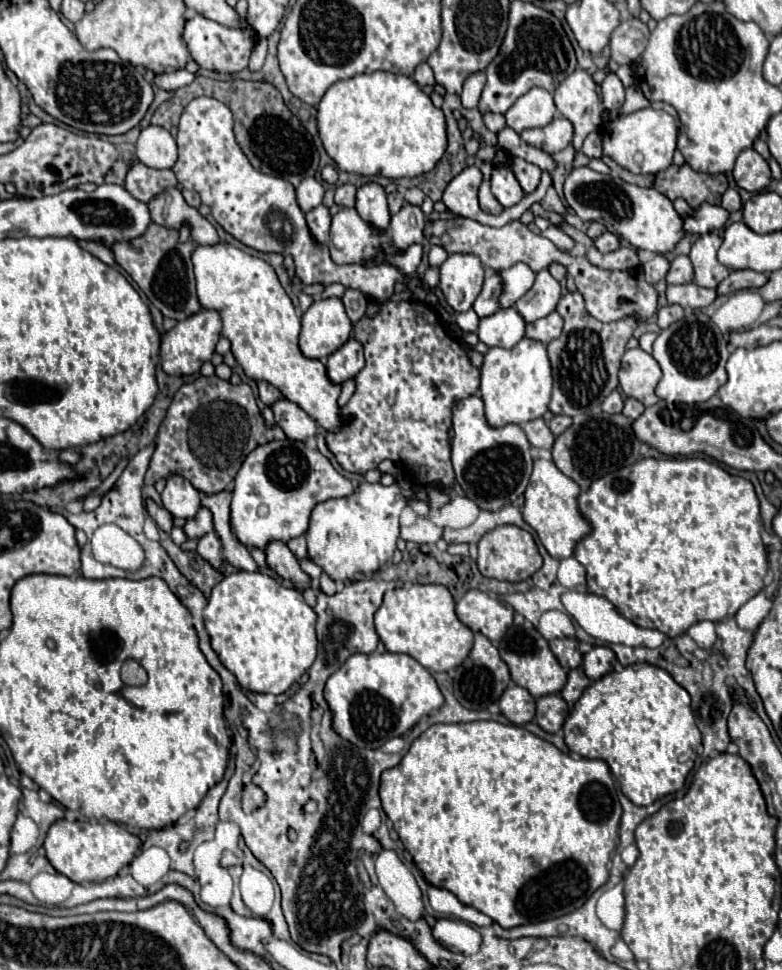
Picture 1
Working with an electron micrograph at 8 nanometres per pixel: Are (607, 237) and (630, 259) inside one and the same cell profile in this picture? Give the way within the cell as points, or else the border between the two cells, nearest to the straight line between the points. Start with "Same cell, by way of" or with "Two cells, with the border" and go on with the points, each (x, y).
Two cells, with the border (593, 245), (600, 252), (610, 253), (614, 252), (614, 250), (617, 250), (623, 243)

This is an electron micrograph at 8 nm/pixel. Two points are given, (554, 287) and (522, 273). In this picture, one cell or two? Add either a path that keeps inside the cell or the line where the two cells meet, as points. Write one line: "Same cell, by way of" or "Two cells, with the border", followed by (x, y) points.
Two cells, with the border (514, 307), (518, 300), (534, 285), (536, 273)

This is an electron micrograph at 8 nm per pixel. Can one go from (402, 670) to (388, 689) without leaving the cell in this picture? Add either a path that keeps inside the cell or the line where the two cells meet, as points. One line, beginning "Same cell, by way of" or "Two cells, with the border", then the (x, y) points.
Same cell, by way of (389, 690)

